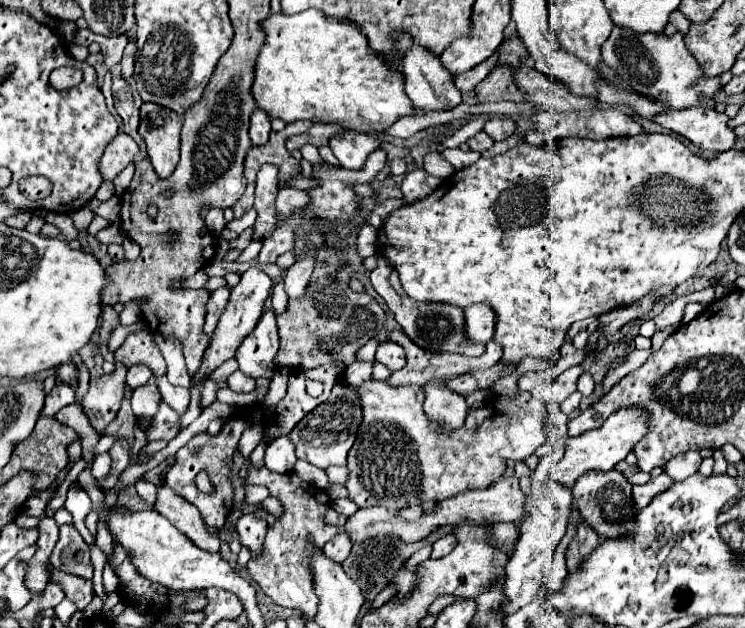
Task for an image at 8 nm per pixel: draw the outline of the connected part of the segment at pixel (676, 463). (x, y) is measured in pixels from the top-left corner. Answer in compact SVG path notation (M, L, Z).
M685 452L677 458L671 458L667 464L665 464L665 472L673 478L673 480L685 480L689 476L693 476L699 466L701 466L701 456L699 452Z

